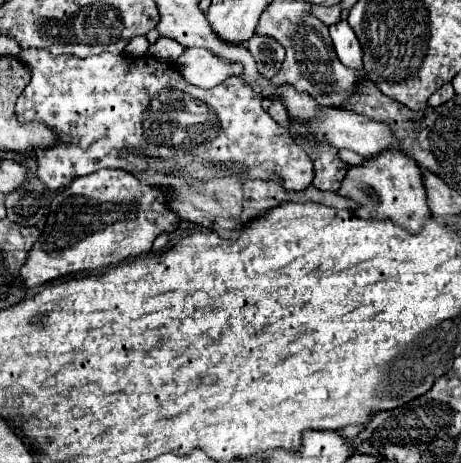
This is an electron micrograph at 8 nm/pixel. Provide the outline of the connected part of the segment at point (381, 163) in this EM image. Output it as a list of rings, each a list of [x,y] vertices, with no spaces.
[[[398,149],[382,151],[376,157],[364,159],[362,165],[348,167],[346,177],[336,193],[356,203],[354,215],[362,219],[392,219],[410,233],[418,233],[424,219],[430,217],[420,167],[412,157]]]

